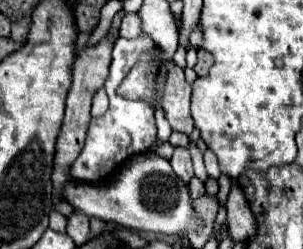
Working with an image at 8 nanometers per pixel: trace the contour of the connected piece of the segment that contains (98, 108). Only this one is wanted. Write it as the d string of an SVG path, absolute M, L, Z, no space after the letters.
M101 88L101 90L97 90L97 94L95 94L95 98L93 98L93 110L91 110L91 114L93 114L93 116L101 116L101 114L105 114L107 106L109 106L107 94L105 94L105 90Z

